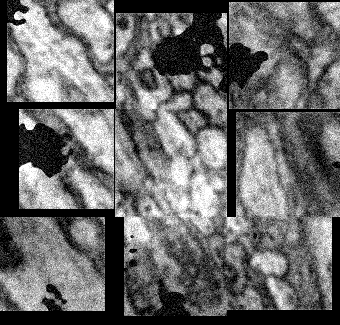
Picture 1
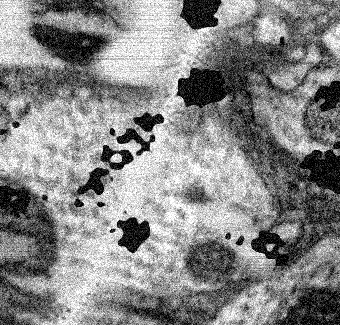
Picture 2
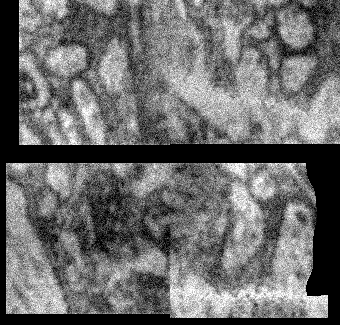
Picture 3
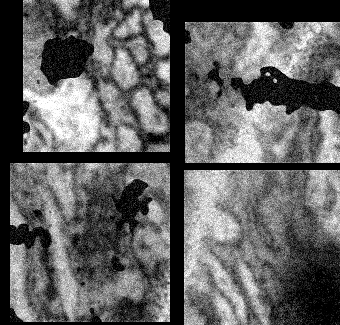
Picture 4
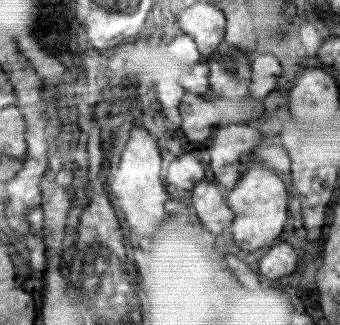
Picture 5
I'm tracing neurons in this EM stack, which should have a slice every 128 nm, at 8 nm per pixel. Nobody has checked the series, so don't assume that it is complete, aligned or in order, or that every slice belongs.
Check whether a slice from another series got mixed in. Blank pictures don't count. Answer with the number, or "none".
2

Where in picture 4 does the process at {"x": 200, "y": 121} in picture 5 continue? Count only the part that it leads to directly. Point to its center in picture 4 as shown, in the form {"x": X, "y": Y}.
{"x": 125, "y": 71}

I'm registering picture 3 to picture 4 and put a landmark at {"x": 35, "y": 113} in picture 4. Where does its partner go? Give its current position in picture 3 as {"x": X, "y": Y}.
{"x": 194, "y": 112}

